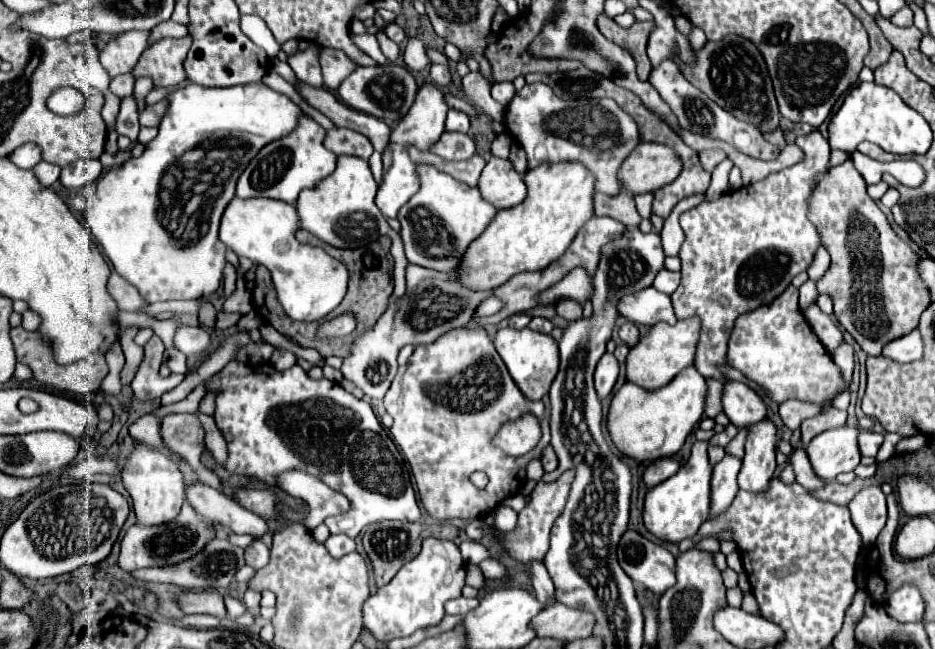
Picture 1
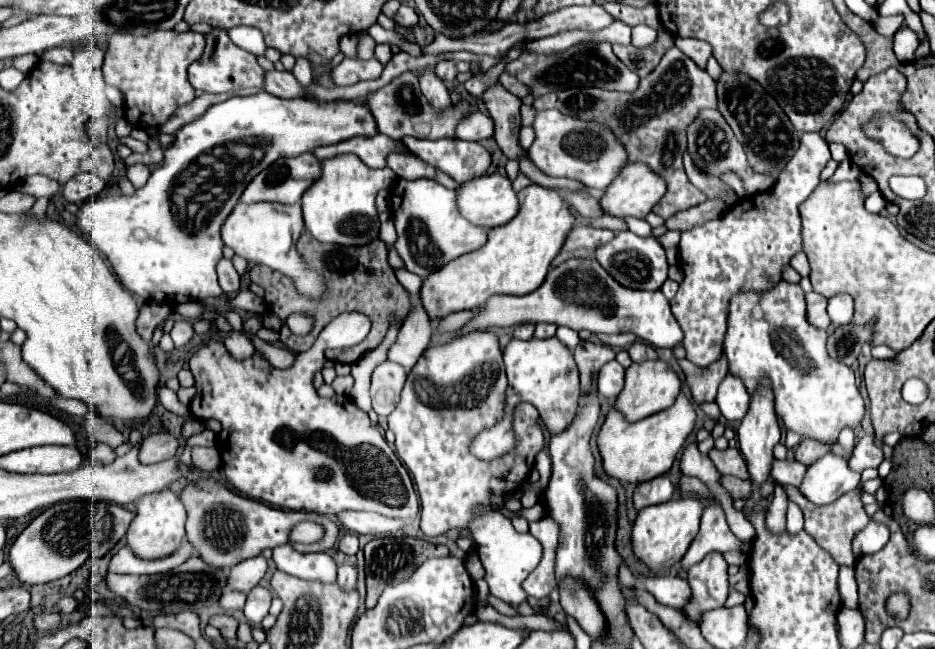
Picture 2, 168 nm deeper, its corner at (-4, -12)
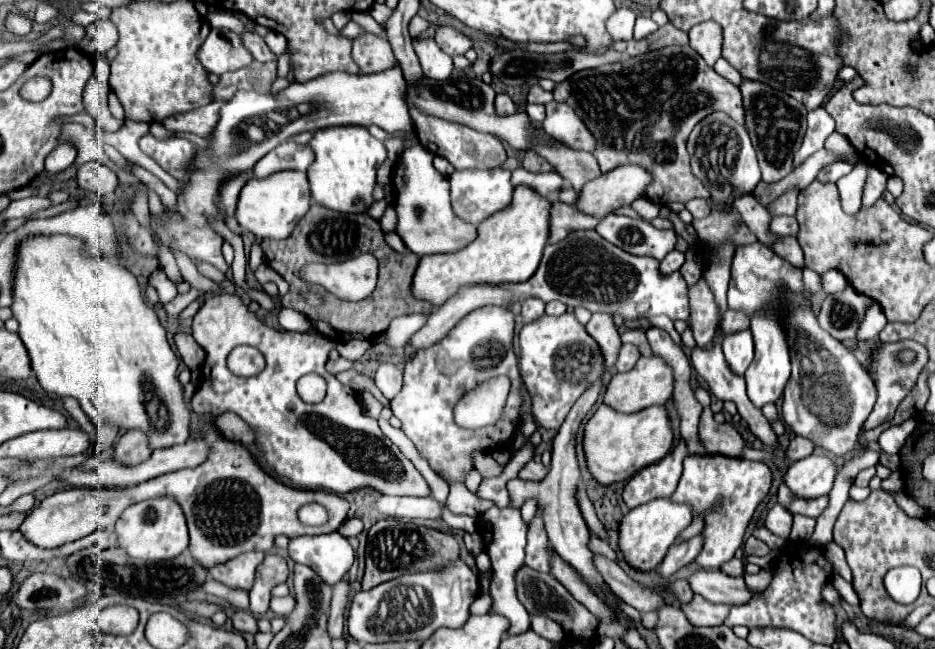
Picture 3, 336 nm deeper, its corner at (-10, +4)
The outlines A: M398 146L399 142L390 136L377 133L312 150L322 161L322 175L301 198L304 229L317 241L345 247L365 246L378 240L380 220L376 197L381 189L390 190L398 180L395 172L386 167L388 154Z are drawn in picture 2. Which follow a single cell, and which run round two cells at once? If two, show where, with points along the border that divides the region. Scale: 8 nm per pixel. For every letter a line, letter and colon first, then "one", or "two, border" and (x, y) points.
A: two, border (321, 160), (348, 153), (356, 155), (370, 167), (385, 167)

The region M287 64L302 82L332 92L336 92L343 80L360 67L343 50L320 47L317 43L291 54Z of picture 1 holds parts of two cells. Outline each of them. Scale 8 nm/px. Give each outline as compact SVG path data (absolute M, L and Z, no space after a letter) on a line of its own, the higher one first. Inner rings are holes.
M312 43L306 50L297 51L287 58L287 64L293 69L296 78L313 87L324 87L322 68L319 61L322 47Z
M322 47L319 61L322 68L324 88L332 92L336 92L343 80L360 67L356 61L346 56L346 52L334 48Z

